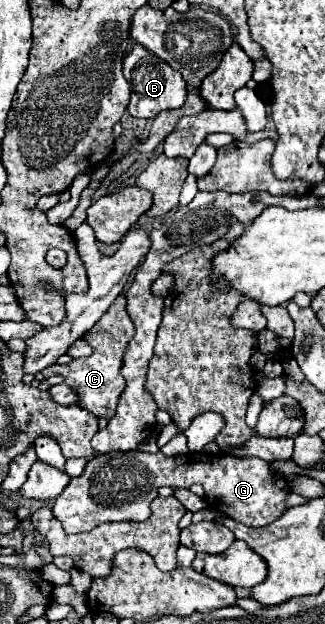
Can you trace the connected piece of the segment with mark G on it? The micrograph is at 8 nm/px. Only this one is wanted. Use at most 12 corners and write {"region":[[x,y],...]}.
{"region":[[93,456],[55,498],[67,534],[147,520],[161,486],[201,484],[247,526],[285,512],[255,456]]}

